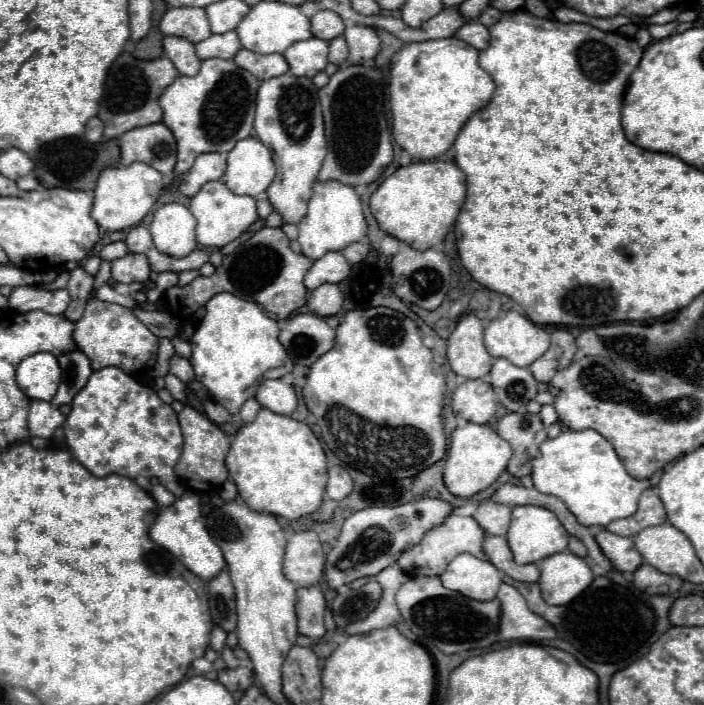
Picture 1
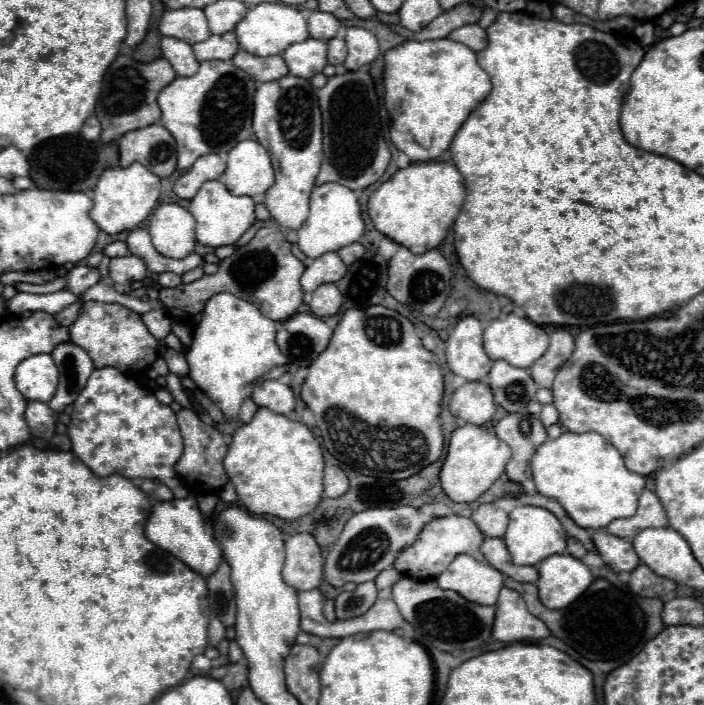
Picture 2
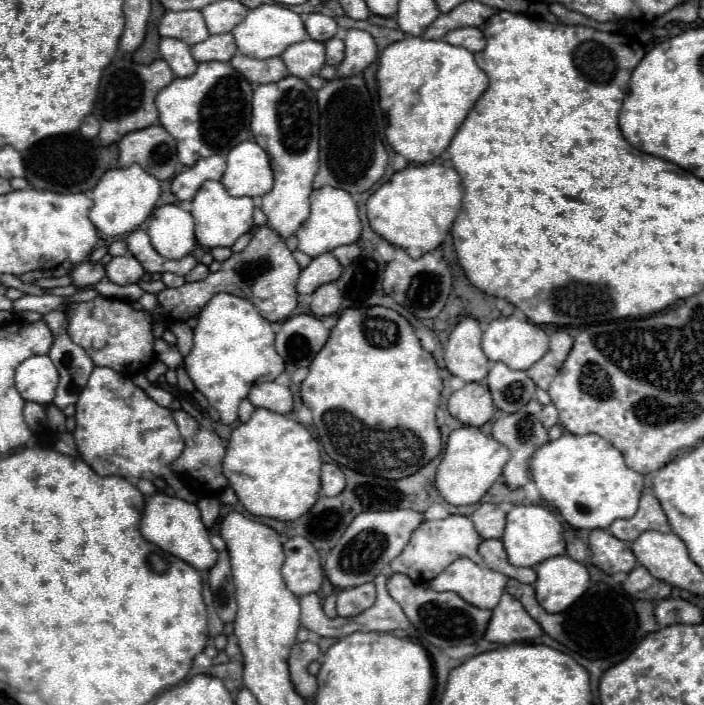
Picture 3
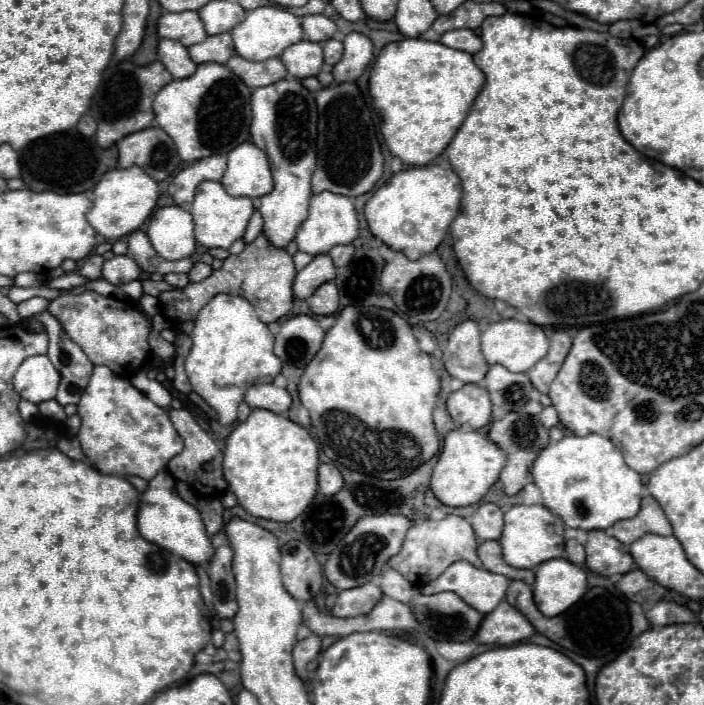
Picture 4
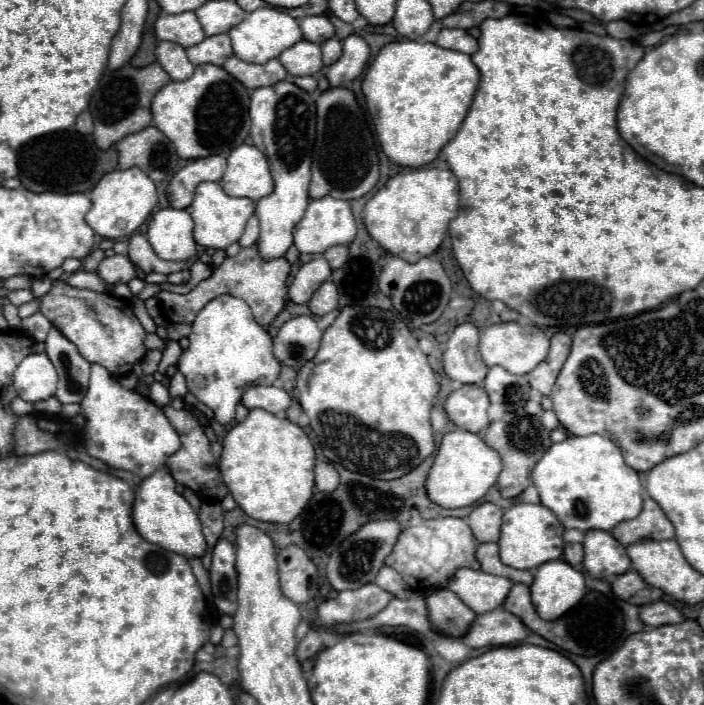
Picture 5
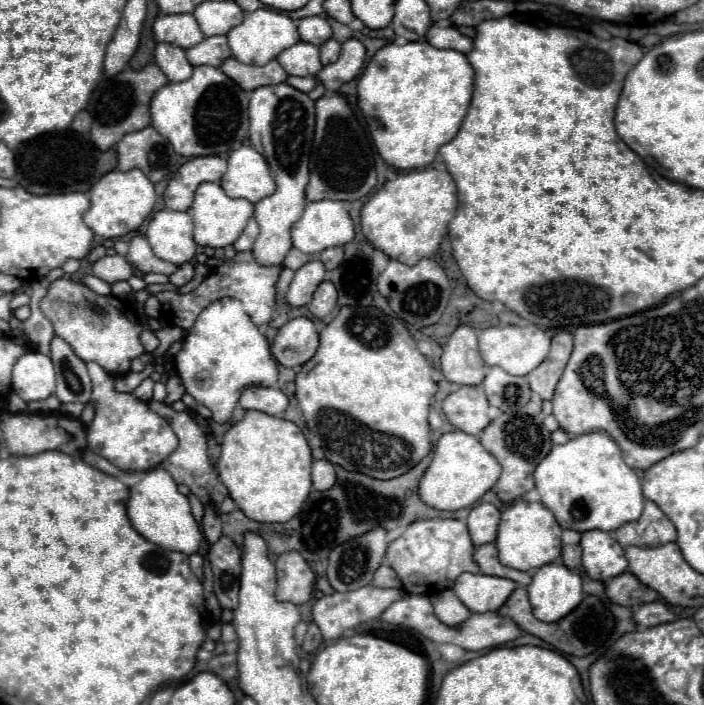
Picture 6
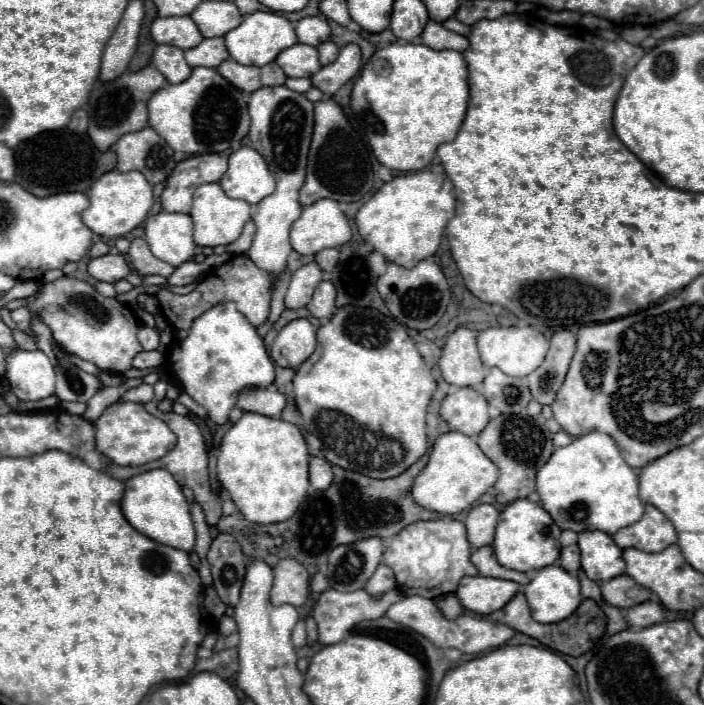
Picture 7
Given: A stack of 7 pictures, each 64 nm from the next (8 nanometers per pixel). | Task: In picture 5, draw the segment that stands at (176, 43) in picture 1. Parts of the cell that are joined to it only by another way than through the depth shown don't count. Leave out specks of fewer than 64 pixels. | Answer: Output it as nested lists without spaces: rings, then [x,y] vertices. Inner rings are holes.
[[[158,42],[156,58],[172,80],[186,80],[194,72],[194,64],[188,60],[186,50],[176,42]]]

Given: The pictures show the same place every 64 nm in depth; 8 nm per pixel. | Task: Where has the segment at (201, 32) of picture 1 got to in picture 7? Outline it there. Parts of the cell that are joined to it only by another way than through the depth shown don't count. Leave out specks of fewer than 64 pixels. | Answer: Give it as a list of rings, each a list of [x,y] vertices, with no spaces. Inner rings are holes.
[[[190,16],[156,18],[152,22],[150,32],[156,44],[172,44],[182,50],[190,50],[204,40],[204,36],[200,34],[198,26]]]

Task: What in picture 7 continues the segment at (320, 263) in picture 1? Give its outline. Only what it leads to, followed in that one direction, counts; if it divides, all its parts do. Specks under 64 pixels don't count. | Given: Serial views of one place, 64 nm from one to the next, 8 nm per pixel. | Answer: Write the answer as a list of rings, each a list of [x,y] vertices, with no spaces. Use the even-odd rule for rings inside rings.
[[[310,262],[300,270],[296,270],[286,292],[286,308],[294,310],[306,306],[320,280],[322,280],[322,270],[318,268],[316,262]]]

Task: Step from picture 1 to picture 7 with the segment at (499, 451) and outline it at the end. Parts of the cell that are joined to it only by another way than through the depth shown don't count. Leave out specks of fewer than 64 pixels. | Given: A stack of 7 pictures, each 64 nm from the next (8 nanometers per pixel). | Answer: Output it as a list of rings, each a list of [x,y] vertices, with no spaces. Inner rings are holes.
[[[446,432],[432,446],[428,466],[420,472],[412,486],[412,498],[428,510],[440,514],[458,514],[468,510],[498,480],[498,466],[480,450],[476,438],[462,432]]]

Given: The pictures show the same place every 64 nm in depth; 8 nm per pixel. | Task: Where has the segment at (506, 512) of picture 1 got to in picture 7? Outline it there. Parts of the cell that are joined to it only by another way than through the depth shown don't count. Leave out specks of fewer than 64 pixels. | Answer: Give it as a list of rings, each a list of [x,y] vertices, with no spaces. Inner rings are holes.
[[[478,504],[468,512],[464,524],[468,530],[468,542],[472,544],[472,548],[482,548],[492,544],[498,516],[500,512],[492,504]]]

